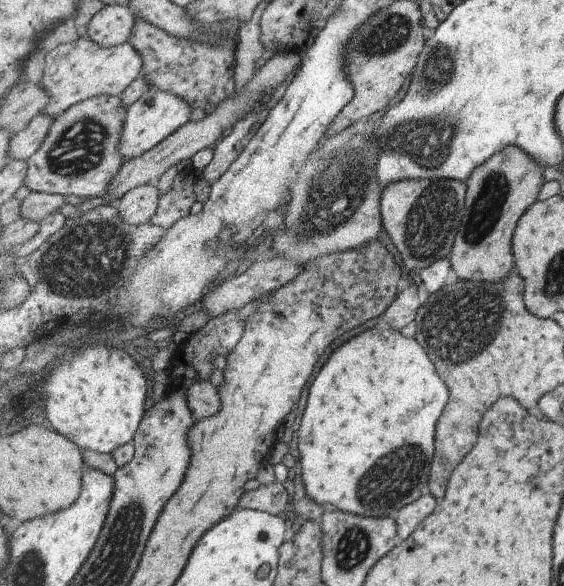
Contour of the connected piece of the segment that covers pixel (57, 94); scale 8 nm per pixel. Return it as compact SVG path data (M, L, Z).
M88 36L79 37L70 43L61 43L45 55L42 79L39 84L49 92L51 100L43 114L55 118L78 102L98 96L119 97L129 84L133 84L142 75L144 56L137 52L131 41L121 46L103 48Z

